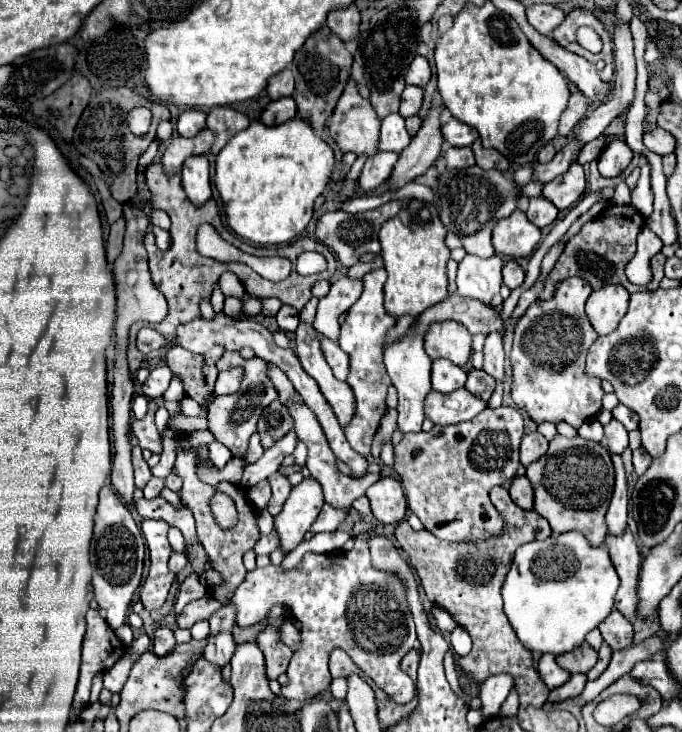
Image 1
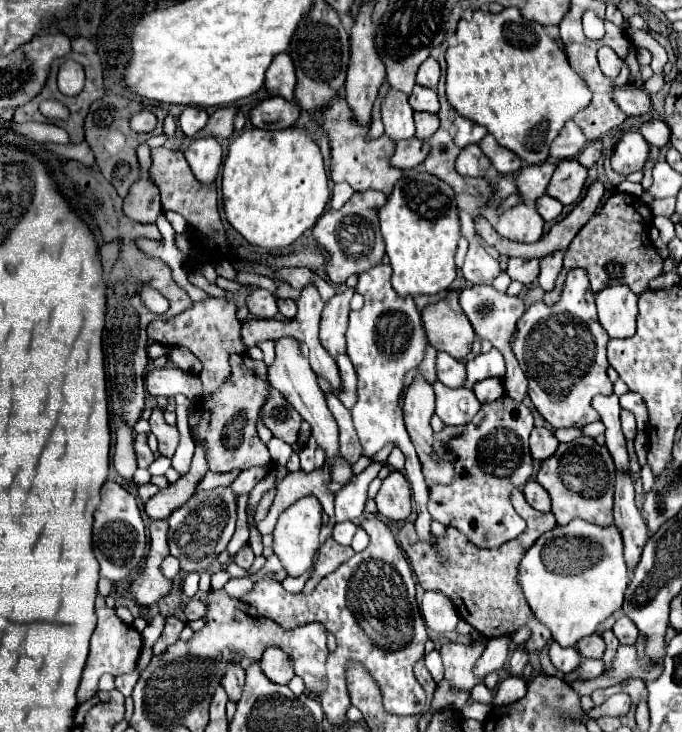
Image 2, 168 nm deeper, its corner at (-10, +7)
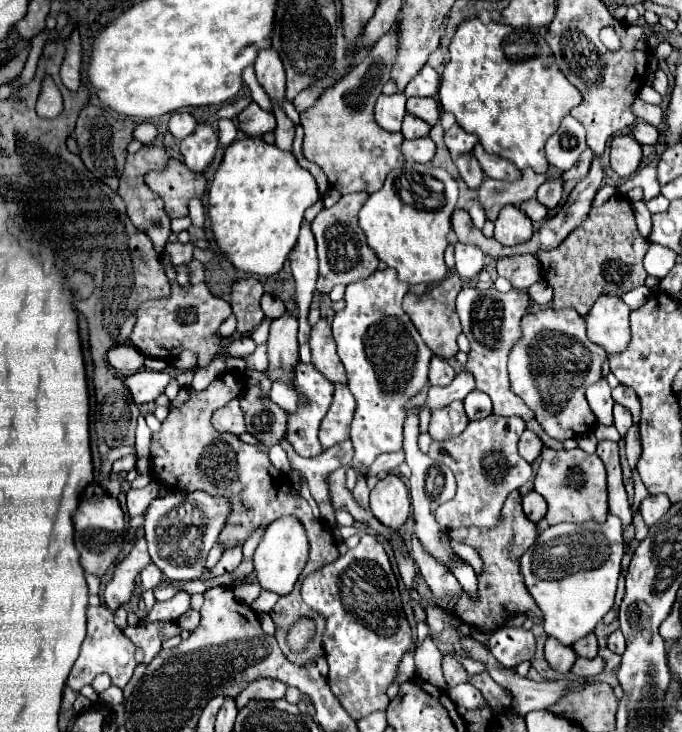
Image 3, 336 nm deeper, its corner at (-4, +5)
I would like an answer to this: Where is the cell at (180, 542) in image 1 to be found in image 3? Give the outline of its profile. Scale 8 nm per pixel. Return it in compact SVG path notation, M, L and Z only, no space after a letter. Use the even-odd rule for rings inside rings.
M204 491L192 495L168 493L150 503L144 513L144 531L152 563L170 581L196 581L206 571L206 555L218 541L220 527L228 517L228 499L216 499Z

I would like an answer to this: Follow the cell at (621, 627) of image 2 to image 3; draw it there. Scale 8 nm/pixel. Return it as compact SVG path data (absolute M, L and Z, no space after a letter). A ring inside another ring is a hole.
M618 629L618 631L614 631L610 637L608 637L608 649L612 651L612 653L618 653L618 655L622 655L624 653L624 635L622 635L622 631Z

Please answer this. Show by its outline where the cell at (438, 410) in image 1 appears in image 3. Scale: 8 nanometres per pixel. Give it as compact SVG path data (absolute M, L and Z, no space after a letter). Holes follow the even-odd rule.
M450 403L440 411L432 411L430 417L430 437L434 441L446 441L460 435L468 425L468 417L464 415L462 403Z

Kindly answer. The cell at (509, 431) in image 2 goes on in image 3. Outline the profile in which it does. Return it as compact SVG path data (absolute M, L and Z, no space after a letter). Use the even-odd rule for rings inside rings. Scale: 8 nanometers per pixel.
M488 415L488 419L480 419L476 423L468 423L466 431L460 433L456 439L448 439L448 441L432 441L430 445L430 451L428 455L444 465L448 465L454 475L456 475L456 483L458 483L458 491L456 491L456 497L444 505L438 507L436 511L436 521L442 529L454 529L454 527L468 527L468 525L476 525L476 527L494 527L500 519L500 509L506 501L506 497L514 491L514 489L520 489L532 475L532 469L530 465L518 455L518 439L524 431L524 421L522 419L516 419L516 417L496 417L496 415Z

